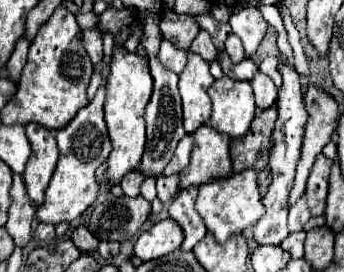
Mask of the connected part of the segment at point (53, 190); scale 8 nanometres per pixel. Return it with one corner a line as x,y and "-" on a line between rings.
104,32
103,38
103,61
101,70
102,84
94,96
94,100
78,110
78,114
56,132
58,148
60,148
60,158
58,166
52,174
52,180
46,188
46,198
44,202
36,208
36,220
44,224
60,224
60,222
72,222
84,214
84,210
96,200
98,196
98,182
94,178
94,170
106,162
112,146
108,140
106,132
106,122
104,122
104,101
106,97
106,81
110,72
110,62
115,44
113,34

